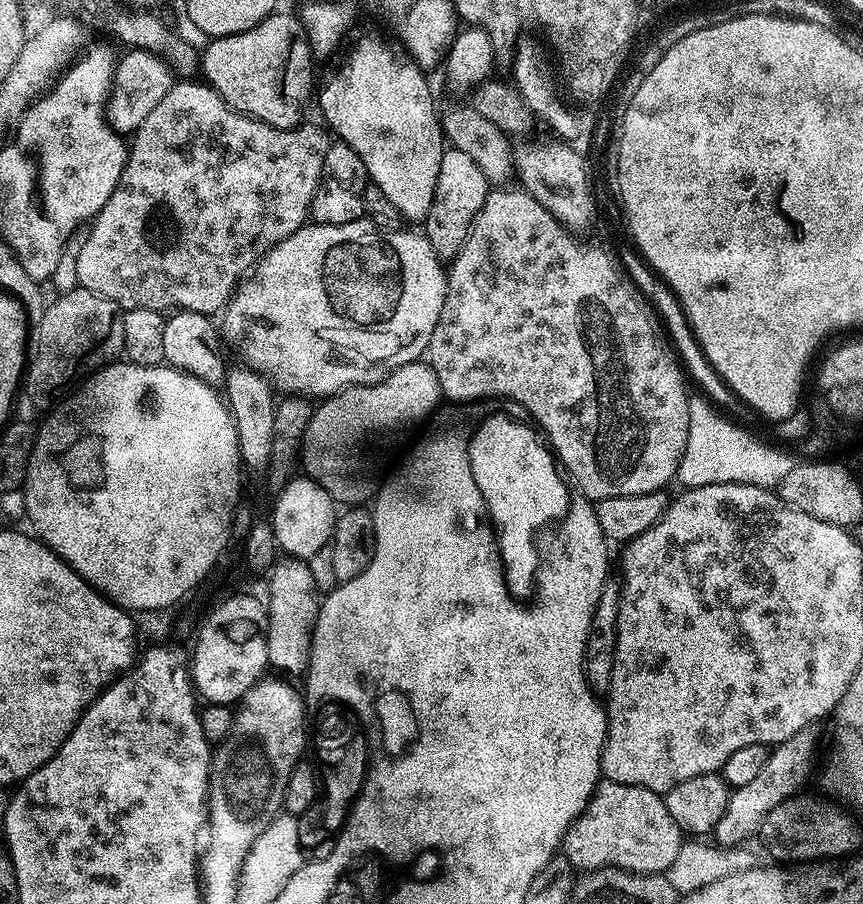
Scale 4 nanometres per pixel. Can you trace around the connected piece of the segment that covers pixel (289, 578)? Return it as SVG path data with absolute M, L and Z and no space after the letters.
M280 558L267 573L268 662L273 669L303 673L308 667L308 649L312 646L312 631L321 602L321 597L316 596L316 576L308 567L303 560Z

